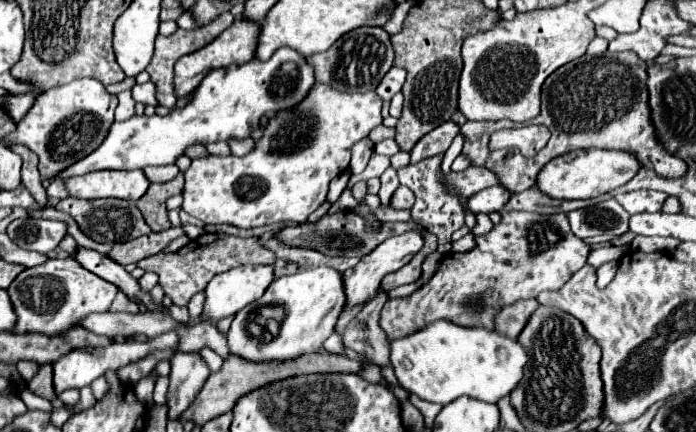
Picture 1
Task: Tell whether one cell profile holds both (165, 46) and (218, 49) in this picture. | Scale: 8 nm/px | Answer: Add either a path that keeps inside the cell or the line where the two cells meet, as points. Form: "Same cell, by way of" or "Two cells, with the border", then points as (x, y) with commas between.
Two cells, with the border (177, 98), (174, 83), (175, 64), (184, 55), (195, 53), (208, 45), (208, 43), (214, 41), (216, 37), (219, 37), (232, 25), (235, 19)

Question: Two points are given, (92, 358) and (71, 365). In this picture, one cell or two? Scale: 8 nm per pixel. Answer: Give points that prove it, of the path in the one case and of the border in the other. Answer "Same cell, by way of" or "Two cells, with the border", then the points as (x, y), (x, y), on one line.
Same cell, by way of (81, 367)

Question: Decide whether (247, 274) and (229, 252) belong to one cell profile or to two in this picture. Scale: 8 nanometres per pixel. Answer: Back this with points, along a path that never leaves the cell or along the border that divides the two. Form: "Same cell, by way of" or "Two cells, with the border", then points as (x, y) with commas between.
Two cells, with the border (203, 292), (206, 290), (207, 284), (216, 275), (219, 275), (220, 273), (225, 273), (226, 271), (233, 269), (234, 267), (249, 264), (273, 264)

